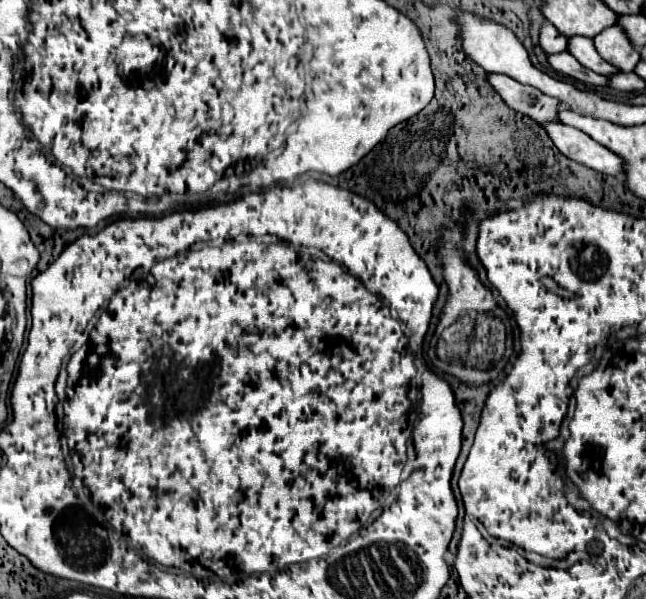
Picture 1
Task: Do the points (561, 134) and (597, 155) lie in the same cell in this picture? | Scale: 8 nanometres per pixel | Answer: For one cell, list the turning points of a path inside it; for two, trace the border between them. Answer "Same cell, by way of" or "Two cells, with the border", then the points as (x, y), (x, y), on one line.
Same cell, by way of (577, 140)

